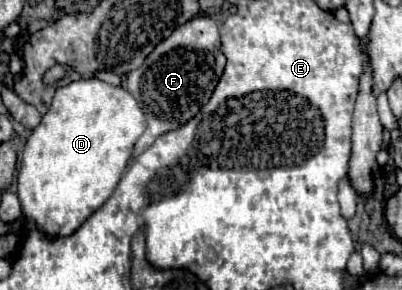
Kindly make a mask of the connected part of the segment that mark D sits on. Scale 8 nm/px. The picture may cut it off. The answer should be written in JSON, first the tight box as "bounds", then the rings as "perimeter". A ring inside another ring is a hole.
{"bounds":[18,78,146,236],"perimeter":[[[98,78],[76,80],[56,90],[52,106],[42,116],[42,122],[32,130],[18,174],[18,200],[22,212],[48,236],[70,236],[80,224],[90,218],[110,196],[120,176],[128,166],[128,158],[140,134],[146,128],[146,118],[138,102],[126,94],[124,88],[110,86]]]}

